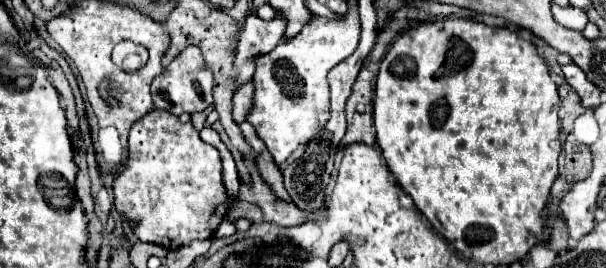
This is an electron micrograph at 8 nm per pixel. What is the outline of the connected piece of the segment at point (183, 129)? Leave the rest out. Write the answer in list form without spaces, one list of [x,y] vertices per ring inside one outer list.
[[[158,108],[148,112],[132,126],[128,140],[128,158],[124,170],[114,178],[112,190],[116,196],[116,210],[126,216],[128,222],[136,222],[132,232],[138,236],[138,240],[160,244],[166,250],[180,248],[184,244],[190,244],[192,240],[212,238],[230,206],[222,184],[220,152],[202,142],[190,122],[182,124],[174,114]]]

